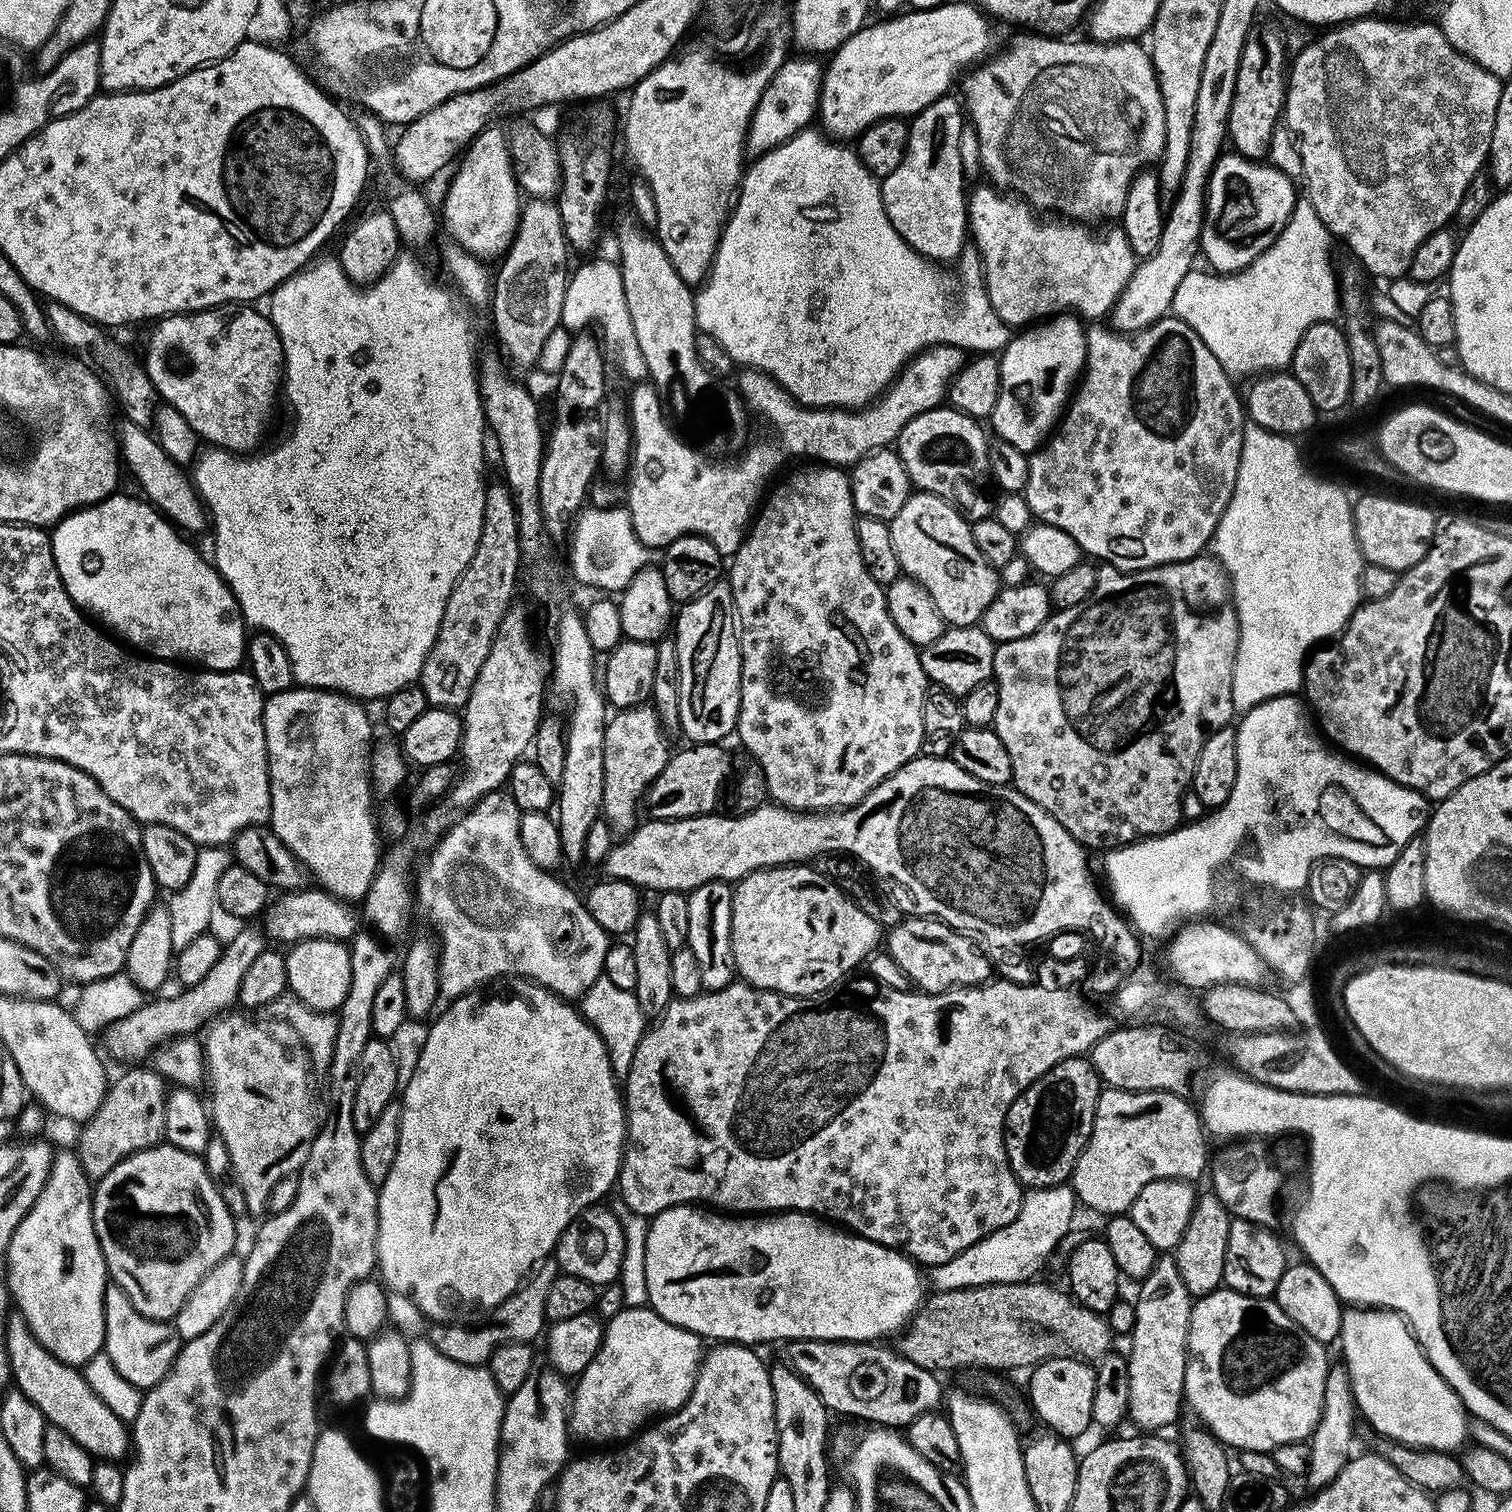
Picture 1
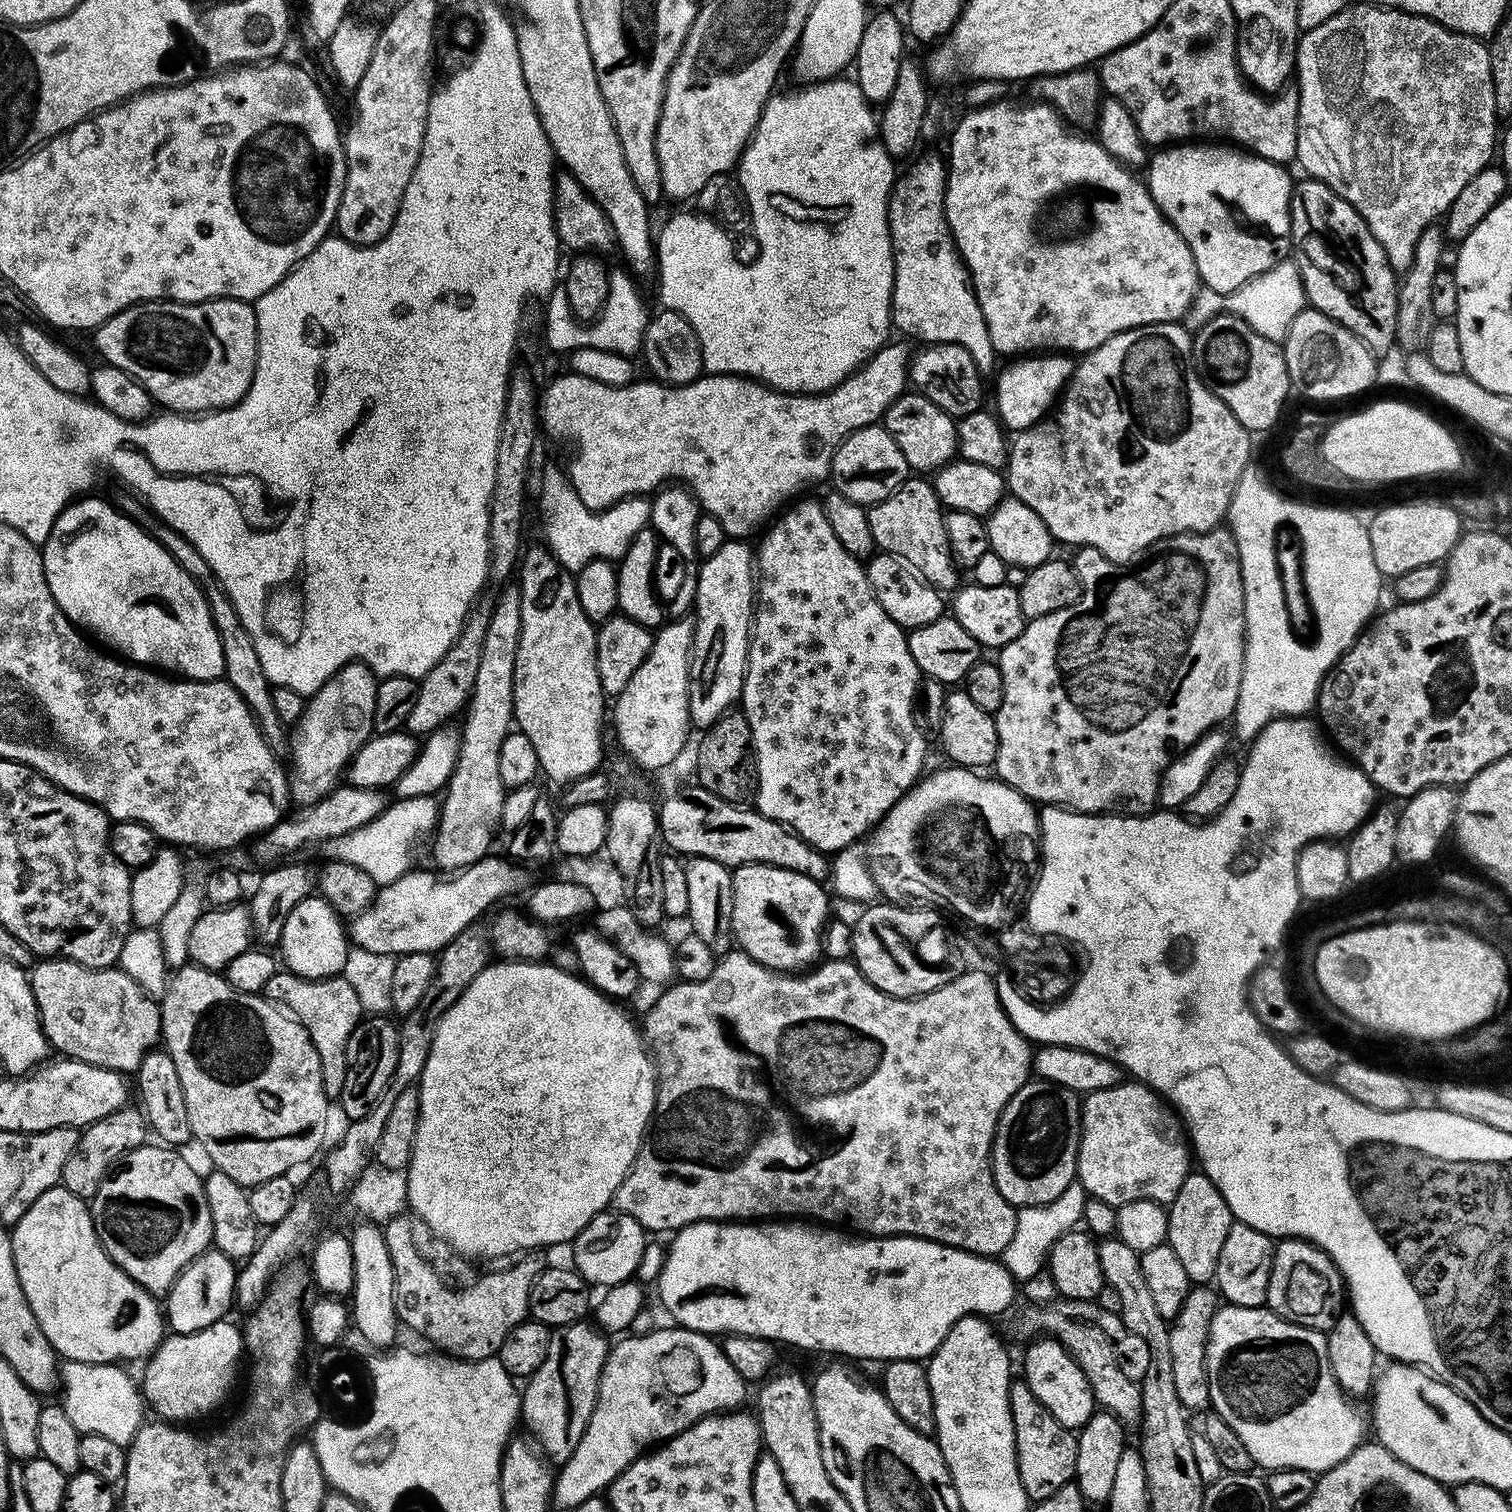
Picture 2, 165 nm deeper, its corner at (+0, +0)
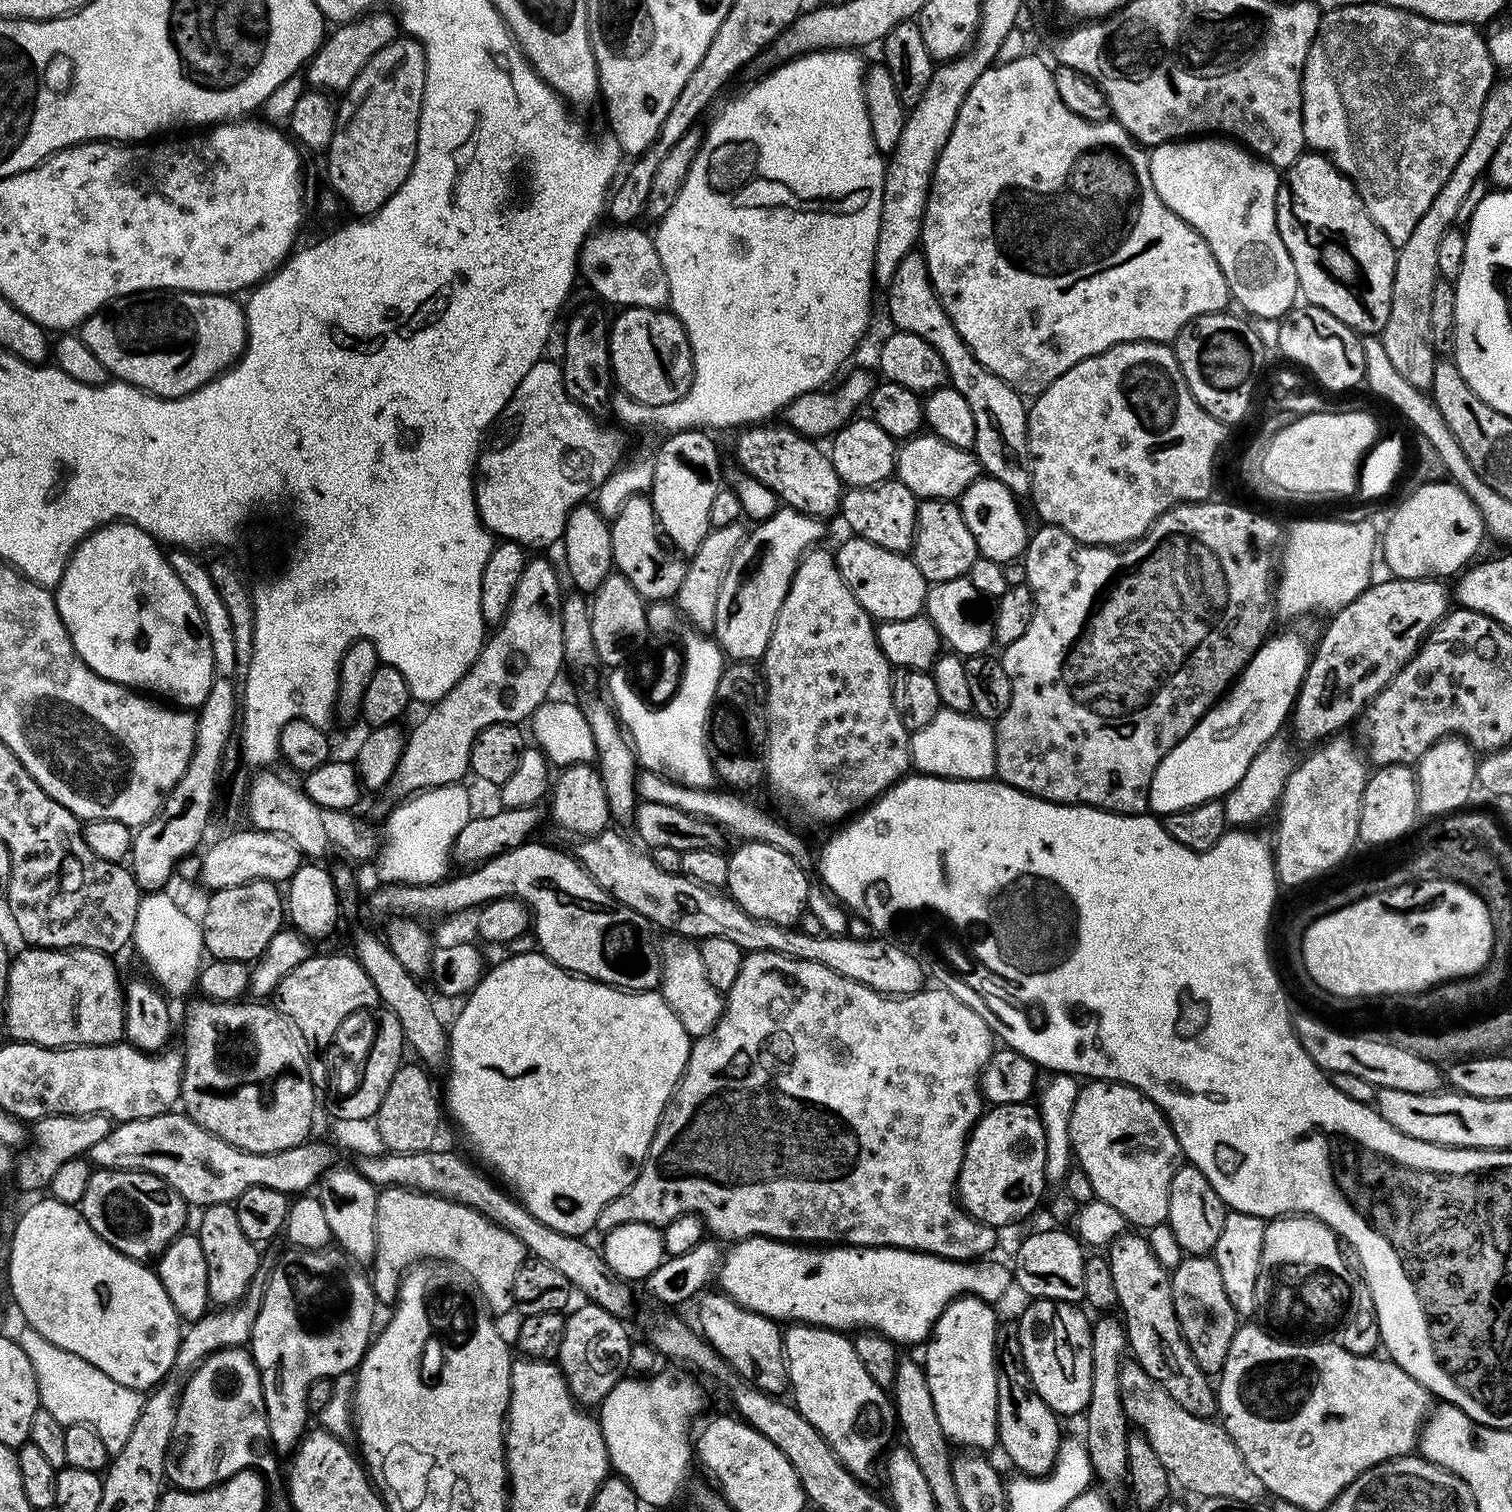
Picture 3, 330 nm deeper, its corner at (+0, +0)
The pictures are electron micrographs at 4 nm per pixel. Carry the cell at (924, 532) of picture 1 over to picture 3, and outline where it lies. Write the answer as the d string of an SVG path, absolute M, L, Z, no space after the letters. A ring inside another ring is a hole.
M898 479L886 480L873 488L848 488L840 499L839 515L844 516L853 537L874 542L891 552L907 553L916 534L918 498Z

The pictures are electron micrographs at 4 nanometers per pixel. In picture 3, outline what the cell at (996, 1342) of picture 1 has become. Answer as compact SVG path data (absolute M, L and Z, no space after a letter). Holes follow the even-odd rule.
M1135 1362L1121 1363L1120 1401L1129 1421L1146 1437L1150 1446L1154 1446L1154 1454L1158 1454L1158 1462L1162 1462L1162 1466L1166 1466L1169 1477L1179 1487L1181 1484L1186 1491L1193 1492L1196 1498L1222 1496L1253 1502L1265 1499L1266 1493L1258 1474L1254 1474L1254 1470L1250 1470L1250 1466L1246 1466L1246 1458L1242 1458L1238 1446L1234 1446L1223 1423L1212 1418L1195 1416L1190 1414L1190 1410L1182 1410L1182 1406L1178 1406L1178 1402L1174 1402L1174 1398L1170 1398L1170 1394L1166 1394L1166 1390L1162 1390L1162 1386L1158 1382L1154 1382L1154 1378L1147 1376Z

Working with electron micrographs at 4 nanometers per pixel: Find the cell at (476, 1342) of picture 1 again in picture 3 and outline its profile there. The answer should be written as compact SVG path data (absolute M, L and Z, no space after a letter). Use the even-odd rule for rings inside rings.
M385 1188L376 1197L376 1252L372 1255L370 1265L370 1283L372 1292L381 1305L395 1305L396 1297L400 1294L401 1279L413 1266L421 1262L447 1262L464 1273L476 1291L484 1297L491 1312L511 1313L516 1302L514 1278L518 1278L518 1270L522 1270L525 1259L522 1242L518 1242L514 1234L502 1230L502 1226L494 1226L490 1218L456 1204L453 1200L425 1192L412 1192L409 1188Z

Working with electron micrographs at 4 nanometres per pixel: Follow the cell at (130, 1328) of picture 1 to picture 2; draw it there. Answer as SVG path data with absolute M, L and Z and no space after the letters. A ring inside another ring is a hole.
M225 1318L206 1326L206 1330L198 1330L194 1334L165 1335L160 1345L148 1357L144 1368L144 1384L142 1395L149 1409L156 1411L155 1415L165 1422L188 1422L196 1420L207 1412L212 1412L228 1396L232 1383L236 1380L236 1367L245 1355L244 1338L239 1327L231 1324L231 1319Z

